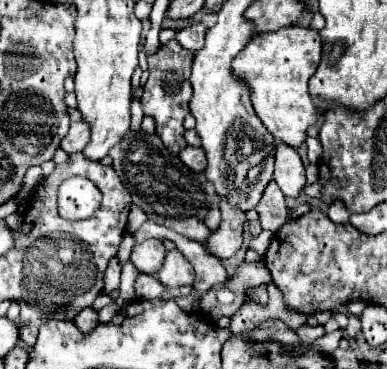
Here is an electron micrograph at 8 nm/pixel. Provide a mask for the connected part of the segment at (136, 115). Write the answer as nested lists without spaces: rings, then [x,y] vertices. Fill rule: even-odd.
[[[134,98],[131,103],[131,127],[132,131],[141,131],[141,122],[144,112],[141,107],[141,98]]]

